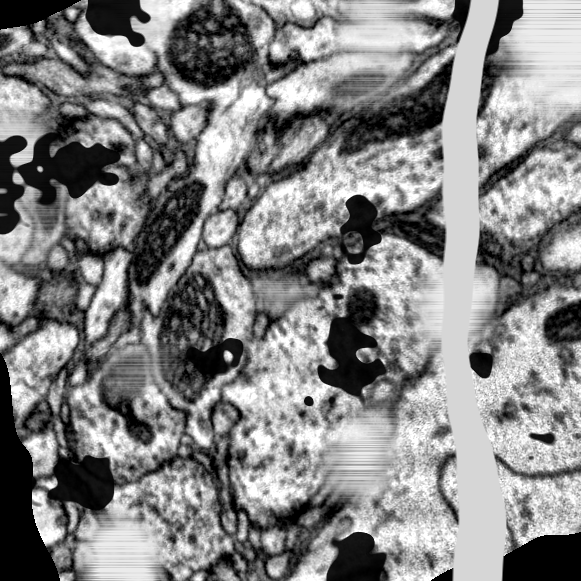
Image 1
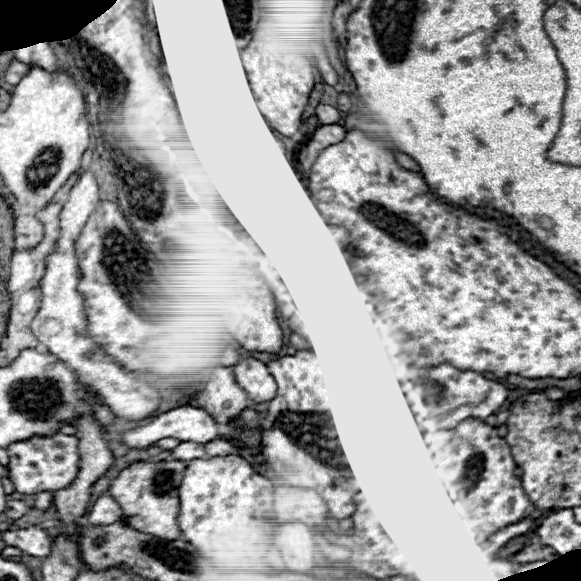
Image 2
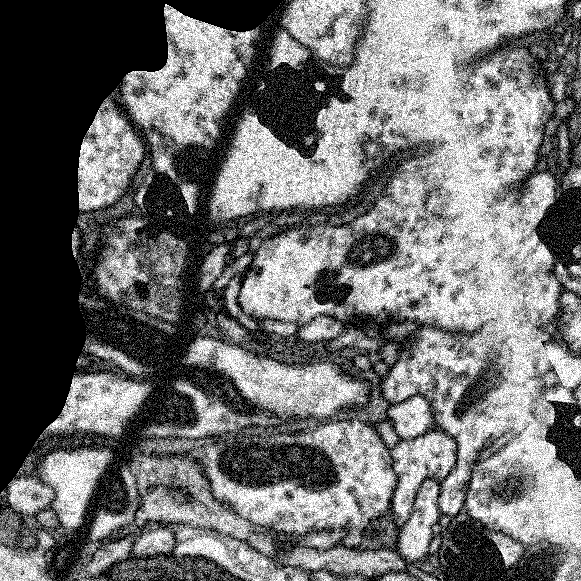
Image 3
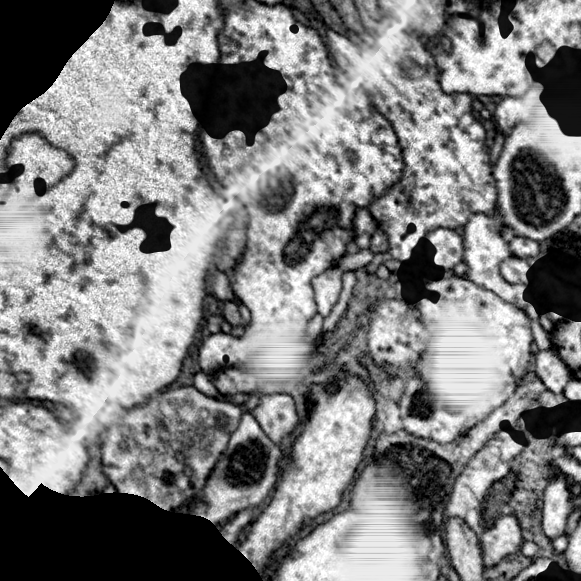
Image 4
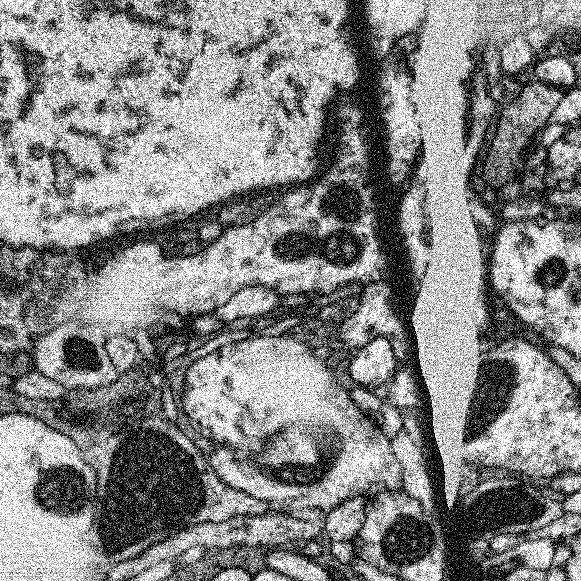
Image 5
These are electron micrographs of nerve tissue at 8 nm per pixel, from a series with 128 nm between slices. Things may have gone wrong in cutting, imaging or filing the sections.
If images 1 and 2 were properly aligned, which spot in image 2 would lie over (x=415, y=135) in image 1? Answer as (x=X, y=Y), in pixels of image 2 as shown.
(x=169, y=193)

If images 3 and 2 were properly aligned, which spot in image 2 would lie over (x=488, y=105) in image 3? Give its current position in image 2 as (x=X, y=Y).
(x=551, y=329)

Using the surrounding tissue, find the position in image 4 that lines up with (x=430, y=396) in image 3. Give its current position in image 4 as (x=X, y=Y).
(x=428, y=218)

